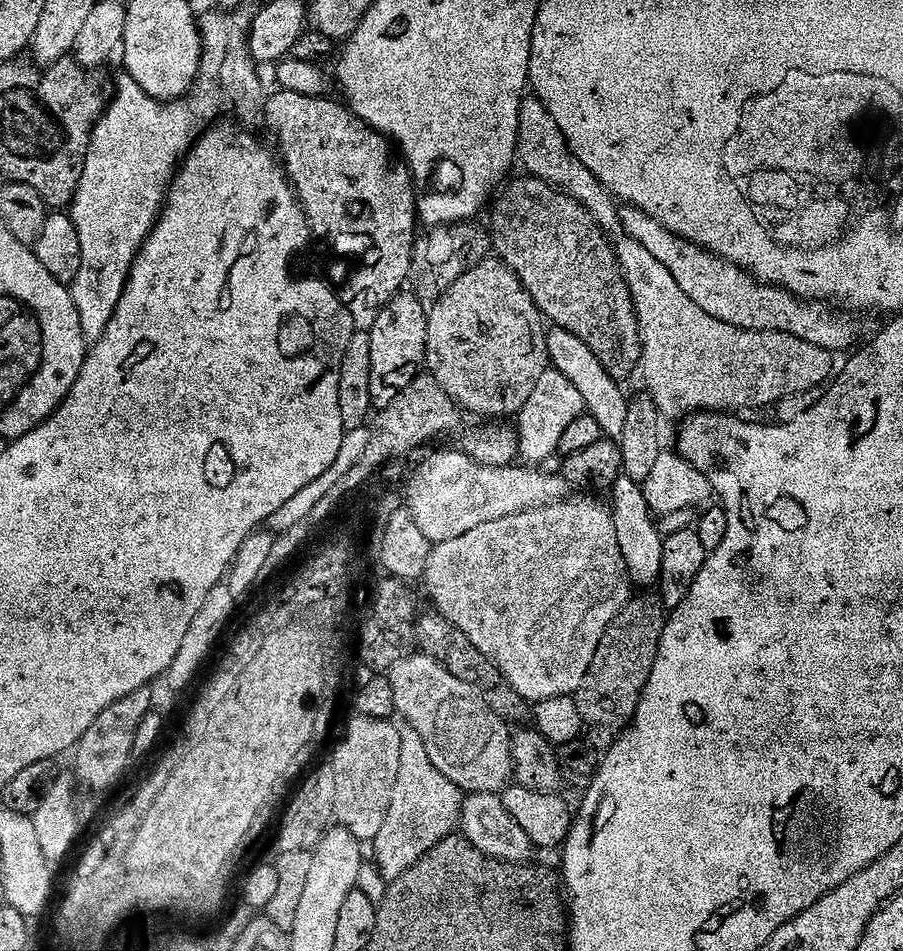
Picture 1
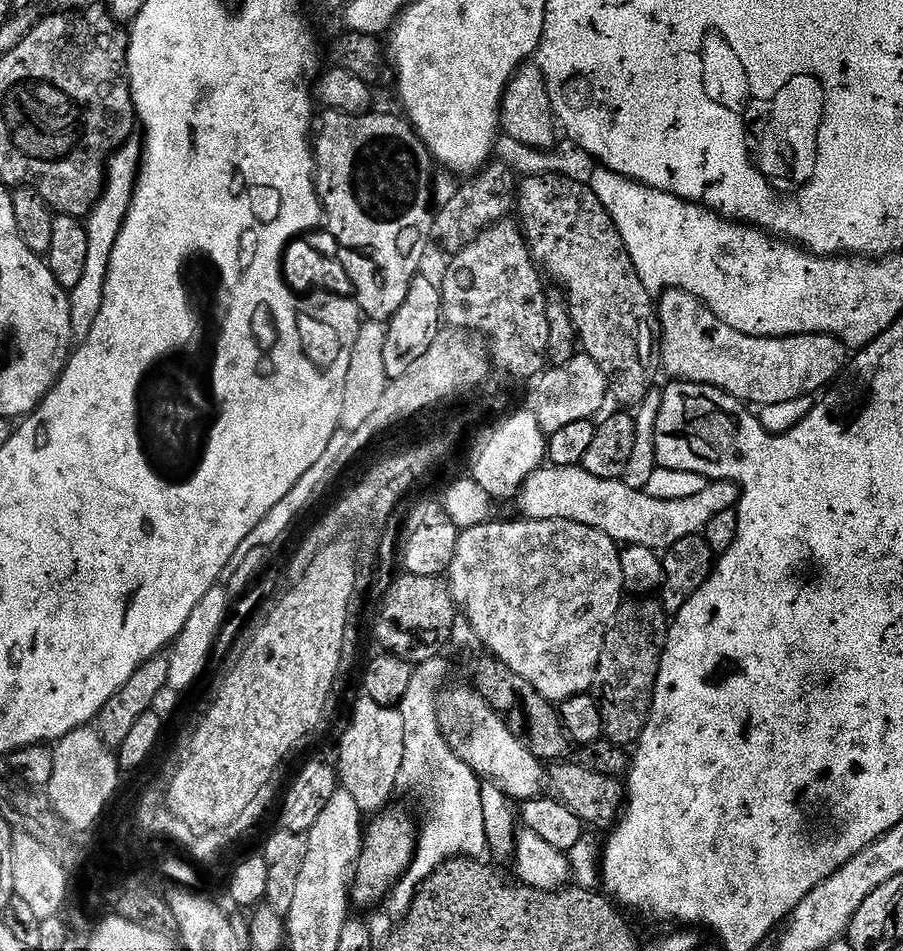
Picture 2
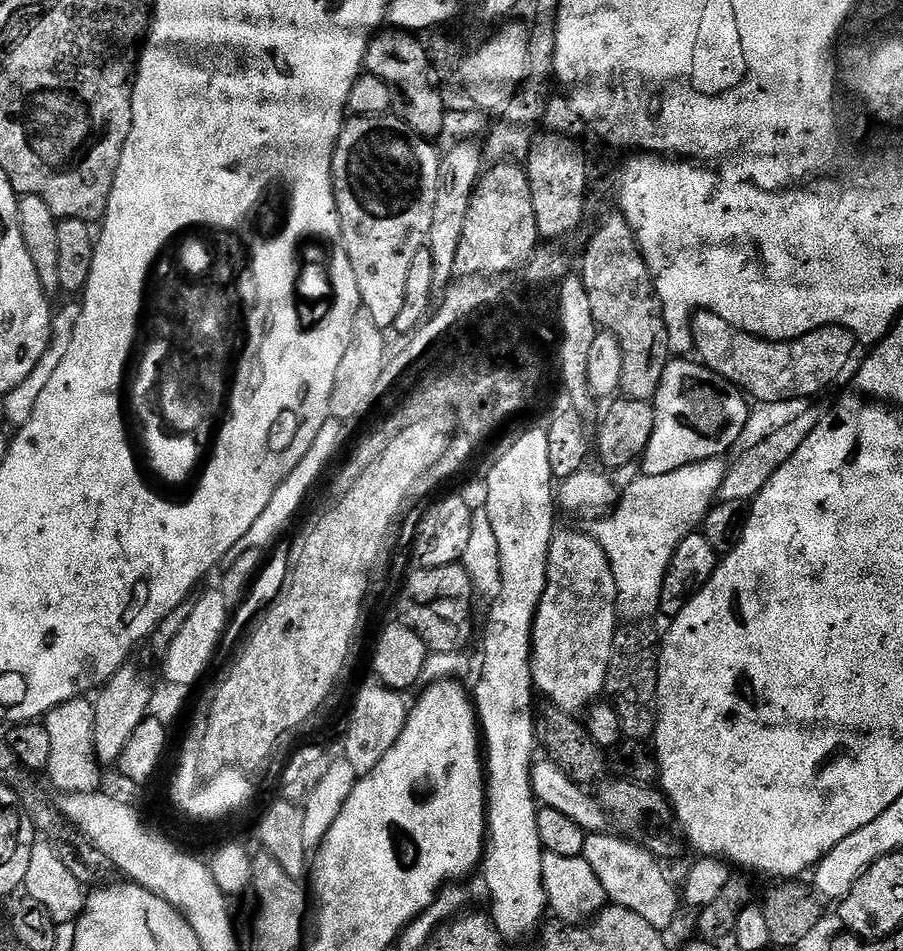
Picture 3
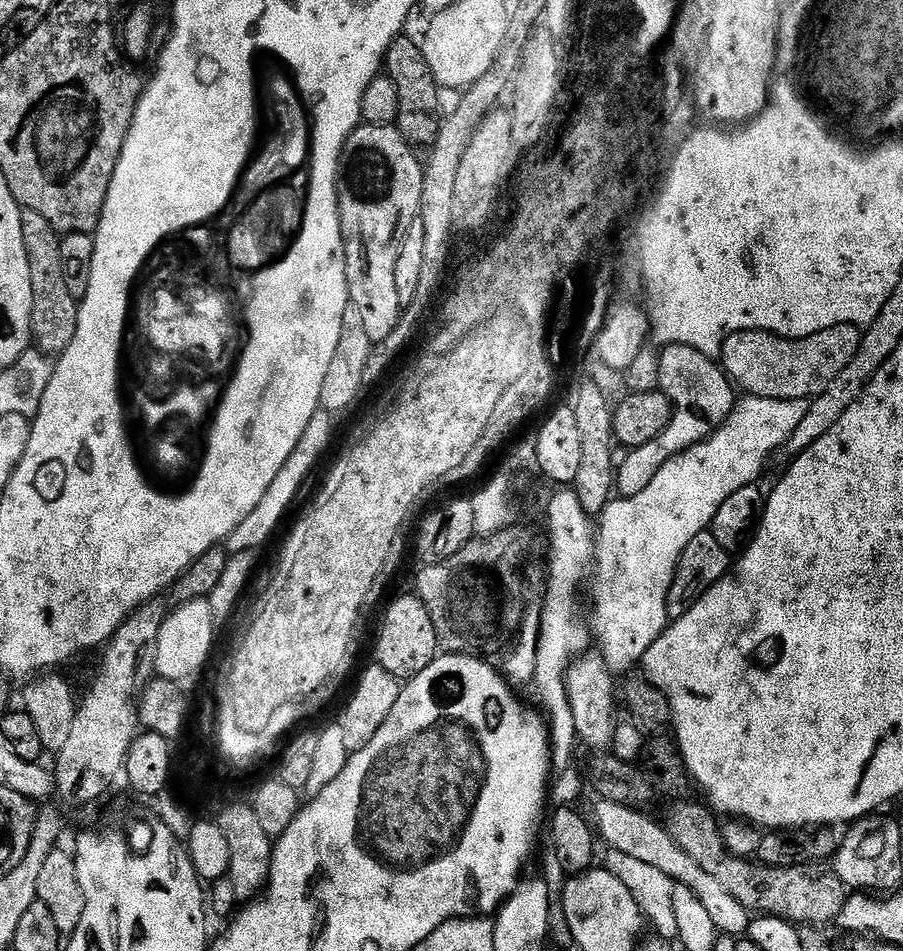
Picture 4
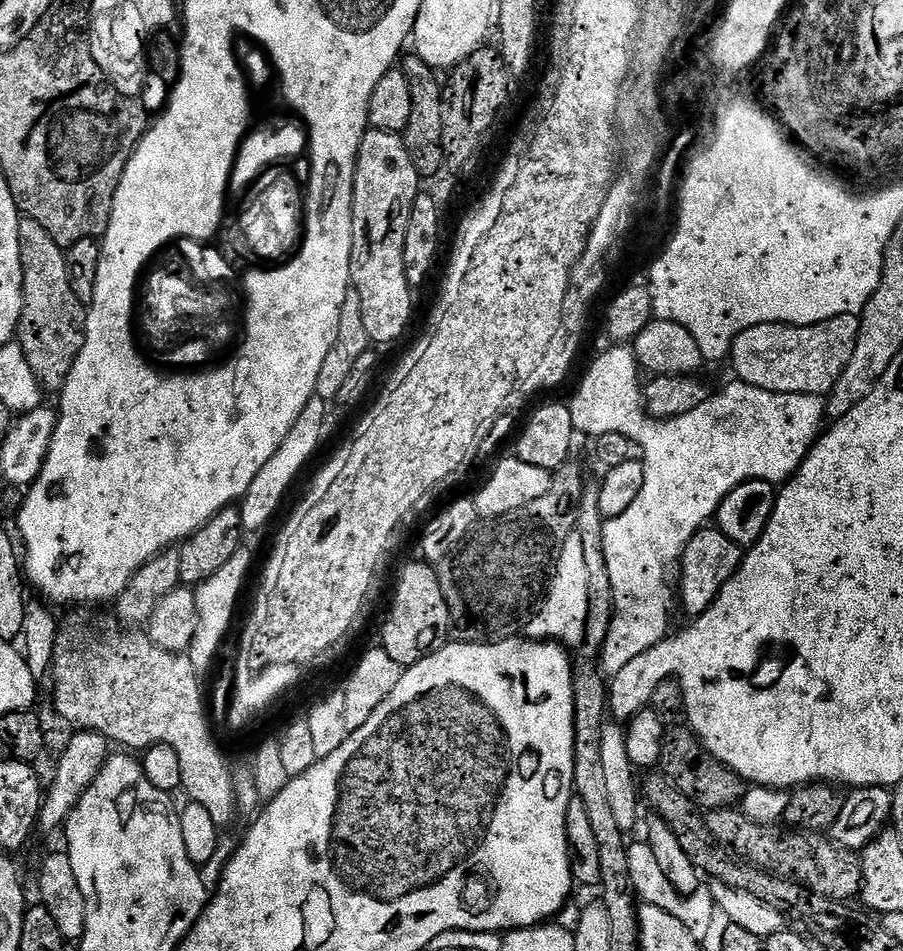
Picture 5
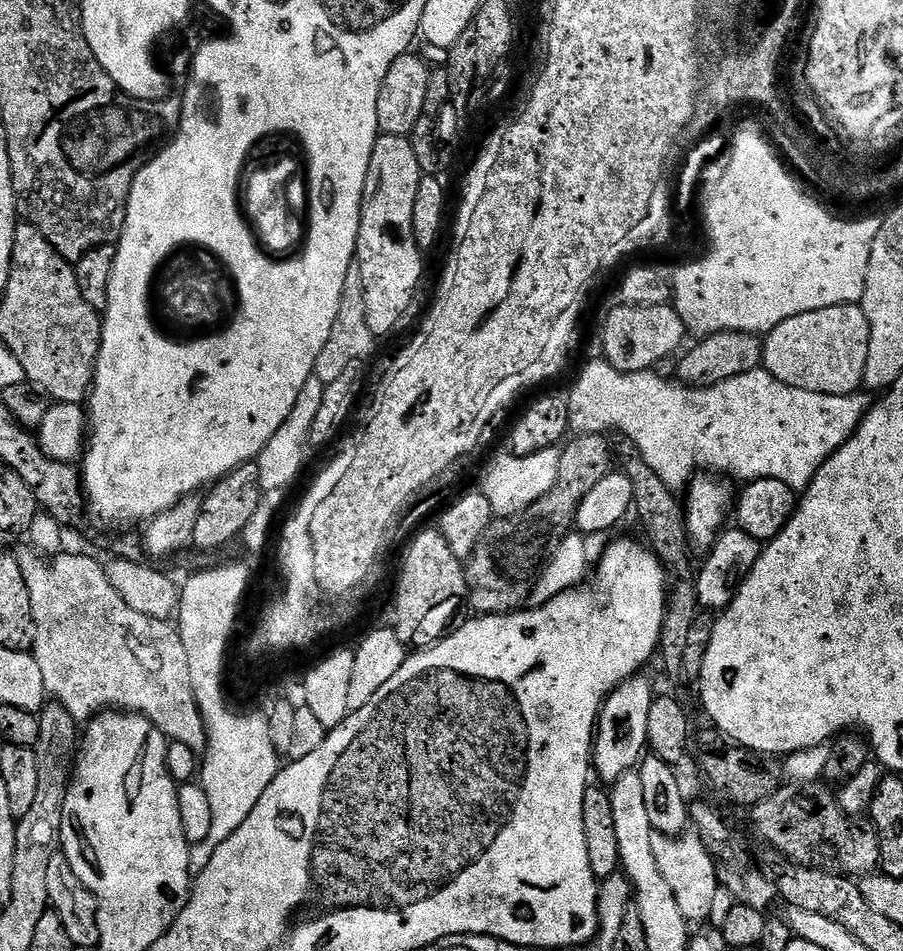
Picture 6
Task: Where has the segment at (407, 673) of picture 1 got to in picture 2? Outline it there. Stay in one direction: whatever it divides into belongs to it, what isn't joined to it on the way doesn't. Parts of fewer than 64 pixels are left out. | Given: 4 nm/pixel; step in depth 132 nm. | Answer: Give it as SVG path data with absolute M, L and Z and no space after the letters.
M471 687L446 692L439 697L436 706L437 722L458 758L468 763L479 777L500 788L511 801L523 802L541 795L546 784L545 765L514 738L504 717L490 708Z

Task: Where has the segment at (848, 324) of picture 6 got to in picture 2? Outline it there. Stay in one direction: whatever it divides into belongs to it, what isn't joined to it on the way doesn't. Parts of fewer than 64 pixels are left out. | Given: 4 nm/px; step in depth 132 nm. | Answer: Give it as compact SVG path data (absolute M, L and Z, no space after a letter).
M677 288L667 289L658 300L658 360L672 380L709 384L752 406L784 405L827 389L845 371L849 349L835 336L747 336L726 326L696 296Z

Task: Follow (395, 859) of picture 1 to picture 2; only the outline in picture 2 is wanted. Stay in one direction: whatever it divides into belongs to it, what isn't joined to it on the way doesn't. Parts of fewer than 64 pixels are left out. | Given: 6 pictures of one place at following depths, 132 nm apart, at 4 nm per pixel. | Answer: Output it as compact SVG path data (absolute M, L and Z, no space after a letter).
M439 656L417 665L413 669L409 689L398 705L405 726L405 753L396 785L401 791L414 793L422 802L426 821L421 828L419 825L417 848L409 868L393 885L384 902L384 911L394 922L403 920L417 891L438 866L458 856L481 859L489 849L482 805L483 781L468 763L453 752L437 722L440 686L448 676L448 664L444 659Z

